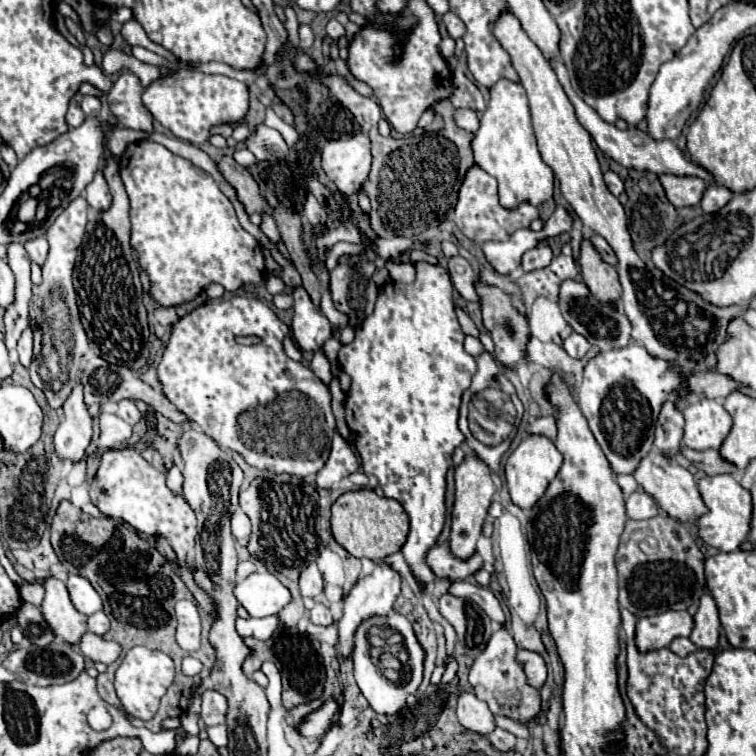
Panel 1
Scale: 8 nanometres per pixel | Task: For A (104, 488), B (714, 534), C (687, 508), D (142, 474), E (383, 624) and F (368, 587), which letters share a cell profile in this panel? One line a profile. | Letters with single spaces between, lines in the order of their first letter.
A D
B
C
E
F

